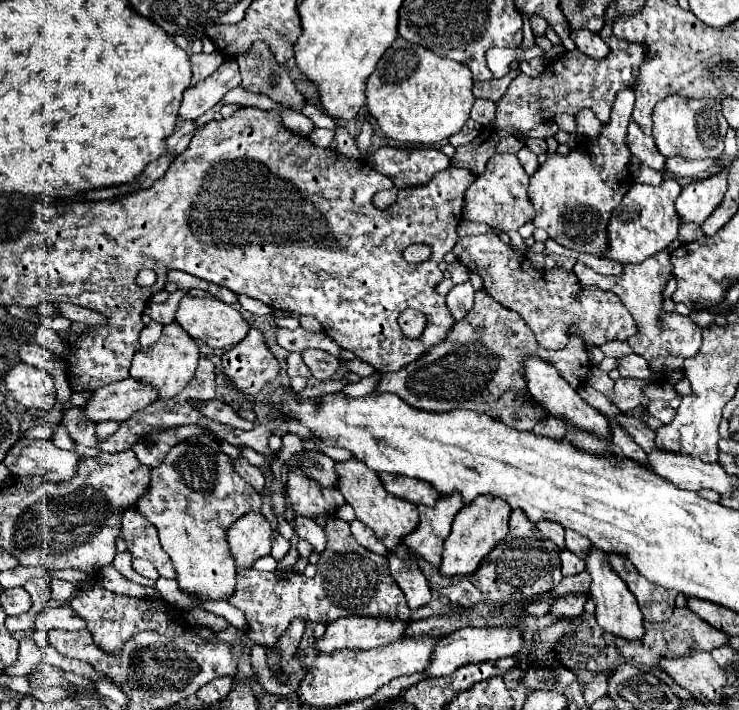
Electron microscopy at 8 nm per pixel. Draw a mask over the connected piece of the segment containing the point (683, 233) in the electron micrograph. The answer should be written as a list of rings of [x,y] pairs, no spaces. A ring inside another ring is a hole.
[[[682,223],[678,239],[680,239],[682,243],[688,243],[688,241],[696,241],[696,239],[700,239],[702,235],[704,235],[704,233],[702,233],[702,229],[700,229],[698,225],[694,225],[694,223]]]

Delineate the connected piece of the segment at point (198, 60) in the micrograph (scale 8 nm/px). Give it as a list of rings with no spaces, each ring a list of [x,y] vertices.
[[[214,51],[214,53],[198,53],[198,55],[192,55],[190,57],[190,63],[192,63],[192,77],[191,84],[196,84],[204,78],[210,76],[216,67],[222,63],[224,59]]]

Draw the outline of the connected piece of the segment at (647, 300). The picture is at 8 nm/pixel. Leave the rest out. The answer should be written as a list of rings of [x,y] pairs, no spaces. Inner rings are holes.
[[[660,251],[656,255],[650,255],[644,263],[626,265],[624,273],[618,275],[618,277],[598,275],[592,269],[584,267],[582,263],[576,263],[572,271],[576,273],[582,289],[600,287],[604,291],[612,291],[614,295],[620,297],[620,301],[626,305],[626,309],[632,311],[638,333],[628,339],[628,345],[632,347],[635,354],[644,357],[648,363],[656,363],[656,369],[652,371],[654,383],[664,383],[672,371],[682,369],[684,361],[690,359],[692,355],[696,355],[696,351],[700,349],[702,329],[696,323],[692,323],[690,317],[684,317],[676,311],[668,313],[662,305],[664,303],[662,301],[662,291],[666,287],[668,275],[672,271],[668,251]]]

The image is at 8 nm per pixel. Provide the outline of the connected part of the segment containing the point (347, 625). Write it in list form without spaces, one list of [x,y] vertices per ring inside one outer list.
[[[342,617],[326,625],[322,637],[316,637],[316,653],[332,653],[338,649],[376,649],[398,641],[408,625],[400,619],[364,619]]]

